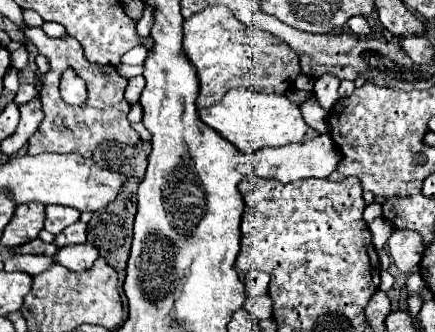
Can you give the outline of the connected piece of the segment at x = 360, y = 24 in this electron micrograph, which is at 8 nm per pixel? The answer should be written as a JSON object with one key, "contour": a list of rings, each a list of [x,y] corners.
{"contour":[[[354,16],[347,21],[347,26],[353,34],[367,35],[371,32],[371,28],[366,19],[362,16]]]}

